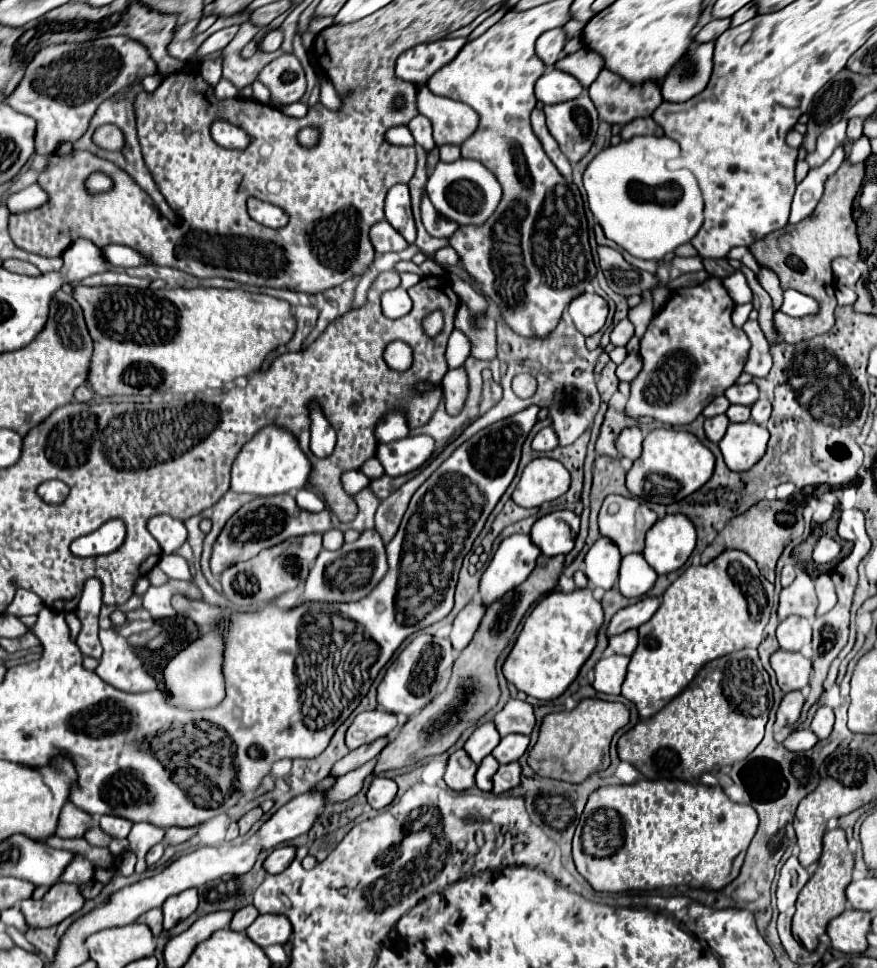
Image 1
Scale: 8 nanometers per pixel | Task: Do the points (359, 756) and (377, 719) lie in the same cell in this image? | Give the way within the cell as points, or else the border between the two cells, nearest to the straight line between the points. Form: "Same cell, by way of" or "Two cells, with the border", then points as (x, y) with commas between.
Two cells, with the border (350, 750), (358, 749), (361, 745), (373, 743), (379, 737), (391, 736)

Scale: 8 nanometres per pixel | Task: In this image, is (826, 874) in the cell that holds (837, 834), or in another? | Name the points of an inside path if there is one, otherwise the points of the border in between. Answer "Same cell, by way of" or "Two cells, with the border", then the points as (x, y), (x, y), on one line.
Same cell, by way of (827, 853)

